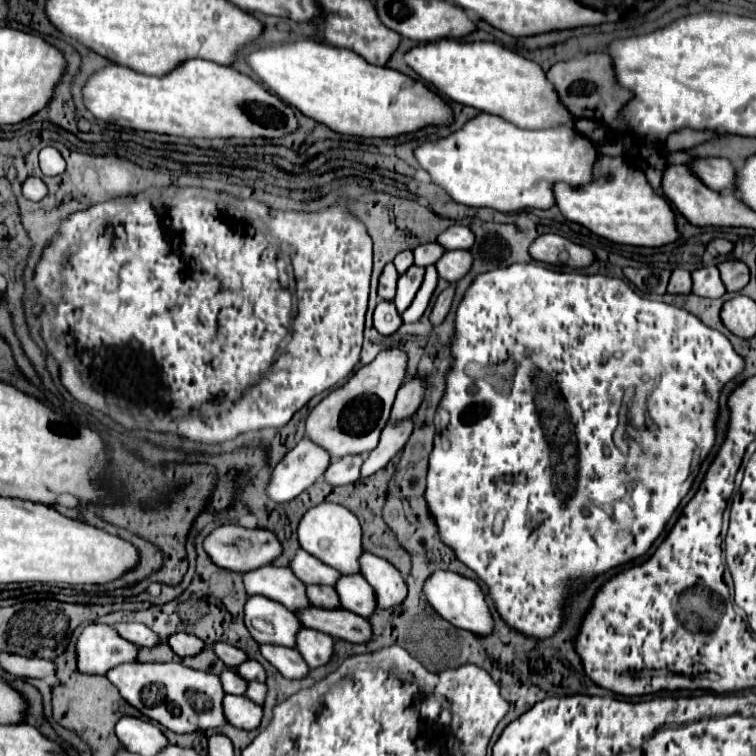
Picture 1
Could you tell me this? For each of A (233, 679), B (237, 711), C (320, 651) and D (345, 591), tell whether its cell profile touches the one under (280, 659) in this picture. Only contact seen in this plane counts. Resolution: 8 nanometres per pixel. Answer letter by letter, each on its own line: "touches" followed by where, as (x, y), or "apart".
A: apart
B: apart
C: touches (303, 658)
D: apart

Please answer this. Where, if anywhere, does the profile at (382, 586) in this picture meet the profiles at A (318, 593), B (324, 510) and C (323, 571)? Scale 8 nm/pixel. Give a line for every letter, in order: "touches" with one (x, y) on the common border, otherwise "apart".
A: apart
B: touches (359, 563)
C: apart

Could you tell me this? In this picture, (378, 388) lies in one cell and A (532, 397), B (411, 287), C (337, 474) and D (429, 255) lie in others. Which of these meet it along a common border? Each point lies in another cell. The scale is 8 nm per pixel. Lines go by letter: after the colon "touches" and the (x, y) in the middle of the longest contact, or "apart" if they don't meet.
A: apart
B: apart
C: touches (348, 454)
D: apart

